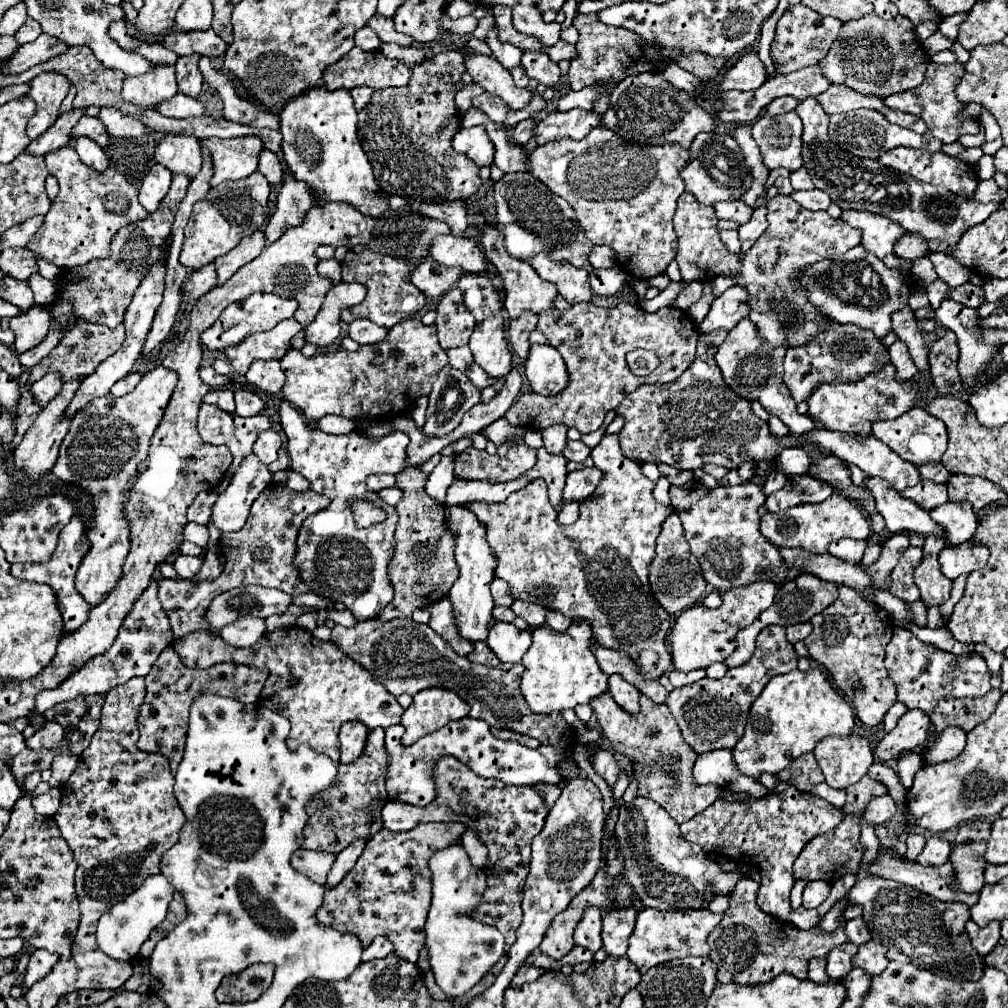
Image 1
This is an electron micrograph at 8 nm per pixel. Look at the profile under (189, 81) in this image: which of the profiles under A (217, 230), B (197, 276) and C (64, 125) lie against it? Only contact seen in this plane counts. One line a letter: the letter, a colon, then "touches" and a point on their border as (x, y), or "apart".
A: apart
B: apart
C: apart

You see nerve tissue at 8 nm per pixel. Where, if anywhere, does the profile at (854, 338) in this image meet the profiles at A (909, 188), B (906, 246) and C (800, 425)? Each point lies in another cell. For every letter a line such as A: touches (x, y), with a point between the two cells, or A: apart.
A: apart
B: apart
C: touches (782, 381)

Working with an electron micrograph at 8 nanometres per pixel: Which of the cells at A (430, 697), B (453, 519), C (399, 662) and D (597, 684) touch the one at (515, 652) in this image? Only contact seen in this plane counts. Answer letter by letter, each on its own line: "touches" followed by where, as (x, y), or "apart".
A: apart
B: touches (488, 631)
C: touches (510, 662)
D: touches (528, 647)

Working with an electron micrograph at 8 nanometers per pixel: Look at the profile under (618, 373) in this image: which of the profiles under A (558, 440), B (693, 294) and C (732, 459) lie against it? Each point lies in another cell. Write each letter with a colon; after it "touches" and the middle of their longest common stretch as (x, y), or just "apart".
A: touches (555, 423)
B: touches (679, 308)
C: touches (663, 383)

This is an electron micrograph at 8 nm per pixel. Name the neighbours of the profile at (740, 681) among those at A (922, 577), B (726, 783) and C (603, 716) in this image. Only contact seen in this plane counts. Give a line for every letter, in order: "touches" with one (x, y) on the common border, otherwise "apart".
A: apart
B: touches (714, 749)
C: touches (680, 730)

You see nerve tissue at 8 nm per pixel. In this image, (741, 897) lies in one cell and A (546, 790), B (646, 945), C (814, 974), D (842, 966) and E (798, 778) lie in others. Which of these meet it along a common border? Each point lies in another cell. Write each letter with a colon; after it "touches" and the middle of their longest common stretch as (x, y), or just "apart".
A: apart
B: touches (711, 932)
C: touches (809, 962)
D: touches (835, 946)
E: apart

